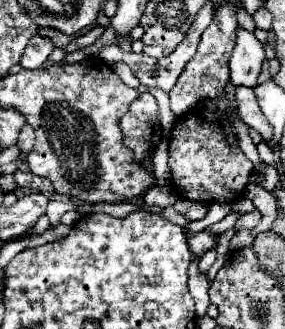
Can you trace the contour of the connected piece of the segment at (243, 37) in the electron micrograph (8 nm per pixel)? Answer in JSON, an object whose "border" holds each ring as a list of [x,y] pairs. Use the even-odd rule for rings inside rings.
{"border":[[[244,27],[236,29],[236,47],[230,57],[230,81],[232,85],[256,85],[256,77],[260,73],[264,61],[264,47]]]}

